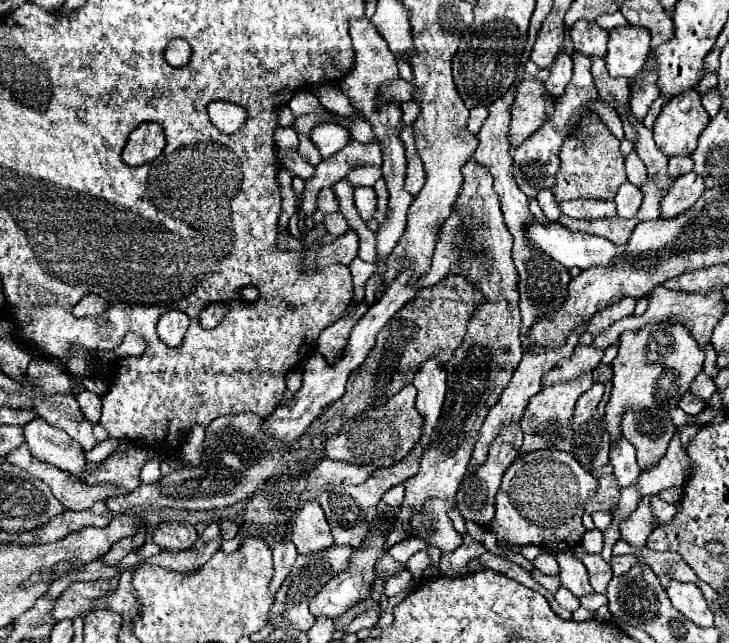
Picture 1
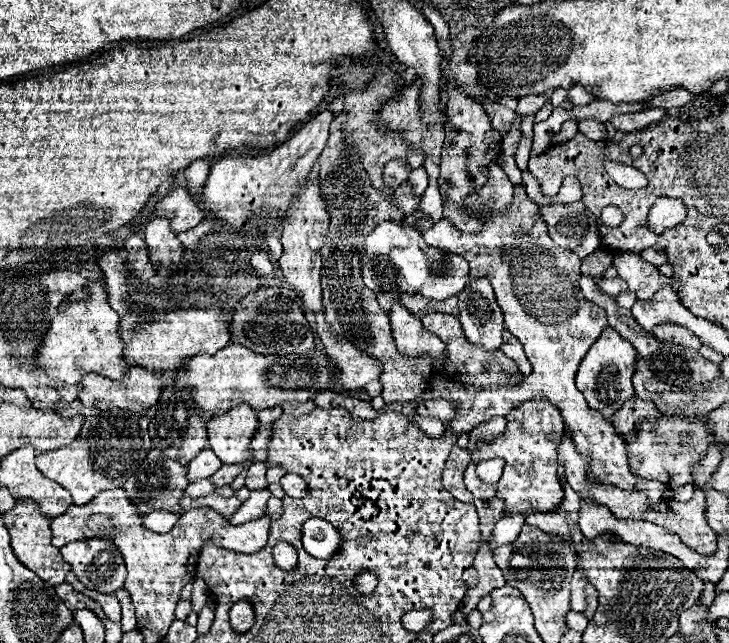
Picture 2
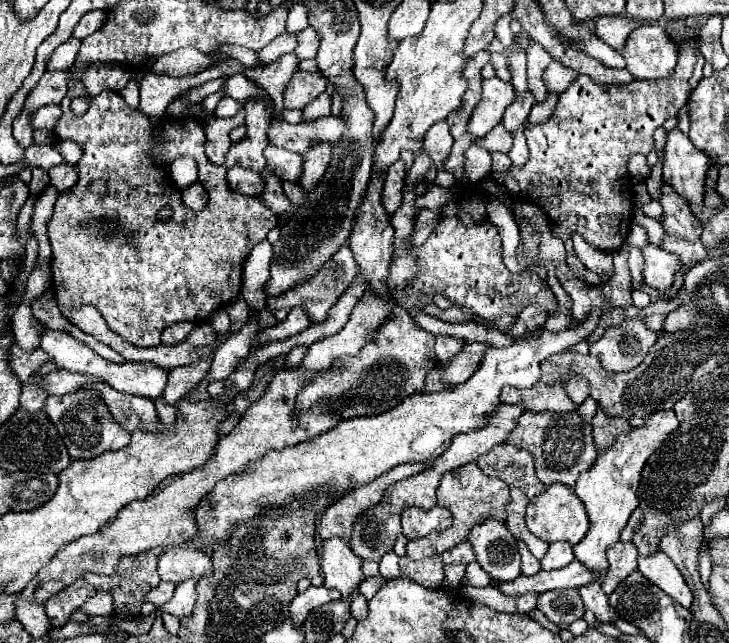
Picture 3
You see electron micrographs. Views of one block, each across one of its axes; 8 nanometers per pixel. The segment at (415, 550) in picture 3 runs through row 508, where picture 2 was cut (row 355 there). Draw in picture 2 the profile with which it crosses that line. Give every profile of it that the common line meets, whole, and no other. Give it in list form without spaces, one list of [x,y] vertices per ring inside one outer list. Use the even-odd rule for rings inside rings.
[[[432,314],[432,316],[424,316],[422,326],[428,332],[436,334],[446,344],[446,352],[448,352],[448,358],[446,358],[446,364],[444,364],[444,374],[446,376],[450,376],[450,372],[456,372],[458,374],[458,380],[464,380],[466,384],[470,384],[474,388],[482,388],[482,386],[490,386],[490,384],[516,386],[516,384],[522,382],[522,378],[524,378],[522,372],[518,370],[518,366],[508,356],[504,356],[504,352],[500,352],[500,350],[486,352],[480,346],[468,344],[466,338],[464,338],[464,332],[460,328],[458,318],[444,316],[444,314]]]

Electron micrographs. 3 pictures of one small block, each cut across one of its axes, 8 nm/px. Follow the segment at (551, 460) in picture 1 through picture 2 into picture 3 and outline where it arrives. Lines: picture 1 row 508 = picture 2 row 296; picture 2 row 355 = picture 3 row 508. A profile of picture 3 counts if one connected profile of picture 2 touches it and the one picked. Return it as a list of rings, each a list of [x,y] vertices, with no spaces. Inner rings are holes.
[[[552,484],[540,495],[531,500],[526,508],[525,522],[528,530],[544,542],[558,542],[564,540],[576,546],[588,532],[588,514],[582,500],[576,492],[566,484]]]

